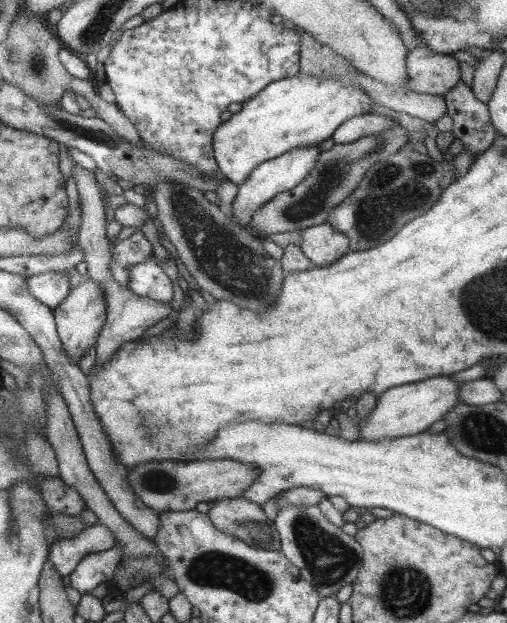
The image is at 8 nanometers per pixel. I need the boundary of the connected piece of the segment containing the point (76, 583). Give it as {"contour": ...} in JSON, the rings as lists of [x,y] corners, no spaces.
{"contour":[[[120,547],[87,555],[71,571],[70,587],[83,595],[89,594],[102,583],[111,583],[122,559],[123,553]]]}

